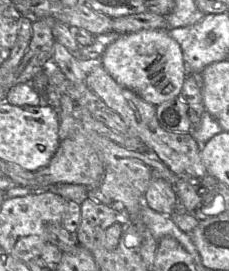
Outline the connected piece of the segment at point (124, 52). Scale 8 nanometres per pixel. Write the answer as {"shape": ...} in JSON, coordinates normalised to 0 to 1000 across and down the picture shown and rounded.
{"shape":[[[616,111],[528,125],[450,192],[445,240],[520,314],[672,391],[786,354],[812,292],[795,181],[734,111]]]}

